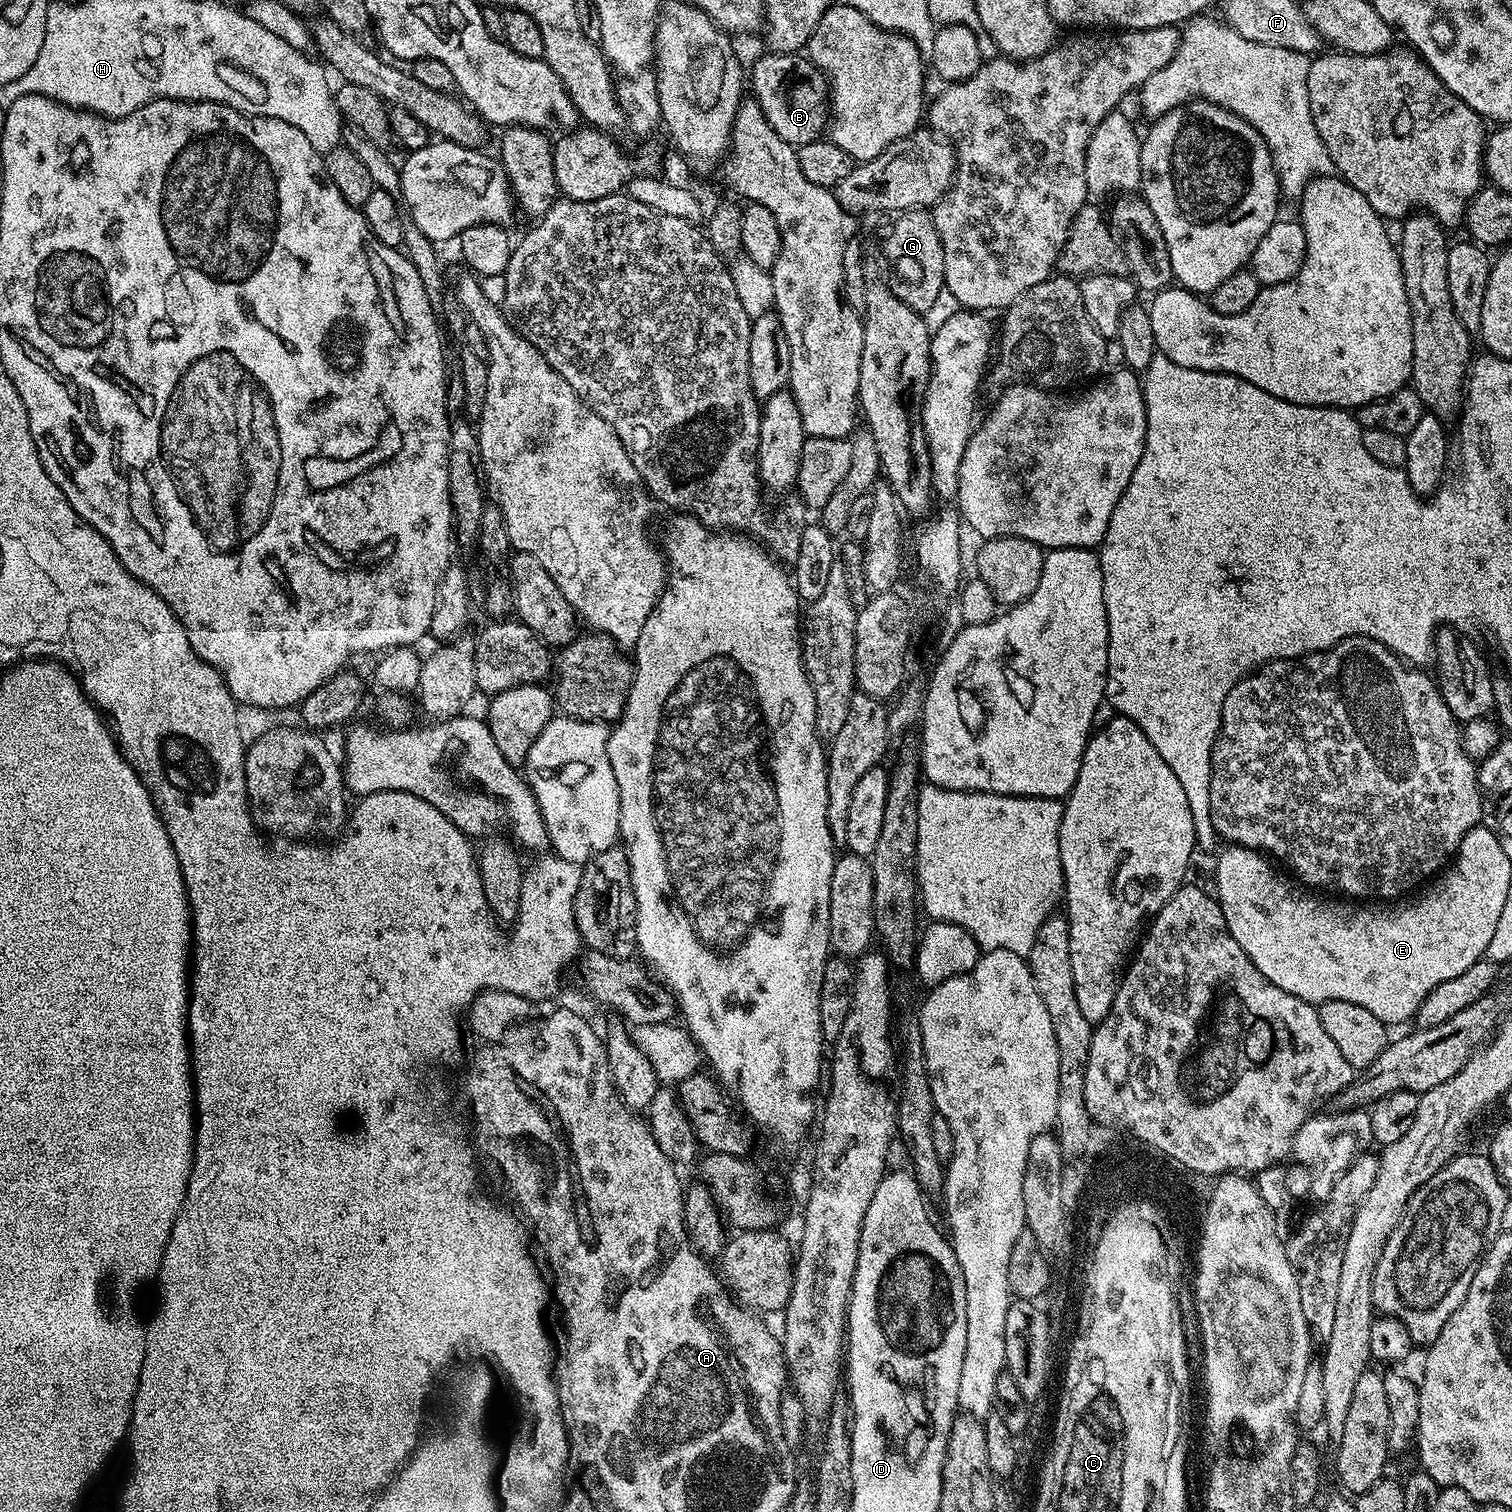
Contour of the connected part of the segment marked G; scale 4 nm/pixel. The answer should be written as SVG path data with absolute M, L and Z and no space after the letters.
M908 210L889 220L892 221L880 232L880 248L884 251L883 259L890 268L892 263L896 271L892 293L915 312L926 314L939 300L940 292L942 296L945 291L942 238L938 238L938 230L927 211Z

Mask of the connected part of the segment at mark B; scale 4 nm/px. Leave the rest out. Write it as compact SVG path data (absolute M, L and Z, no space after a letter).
M788 54L760 56L750 68L750 96L762 106L766 122L774 126L778 138L786 138L793 146L809 144L825 135L830 119L830 93L823 72L816 71L811 62L792 64Z

